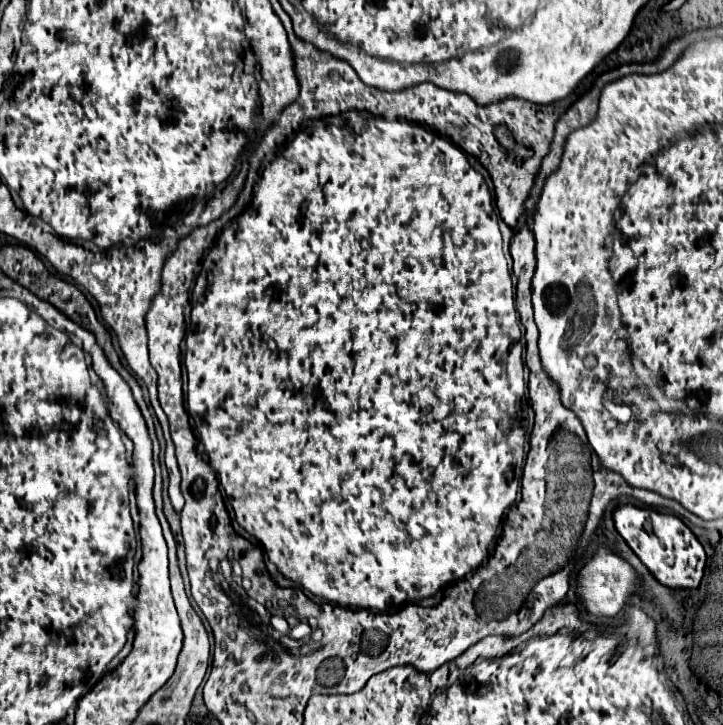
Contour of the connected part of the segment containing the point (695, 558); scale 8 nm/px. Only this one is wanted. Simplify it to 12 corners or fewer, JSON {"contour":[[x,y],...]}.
{"contour":[[620,504],[622,538],[670,588],[698,588],[706,552],[674,514]]}

